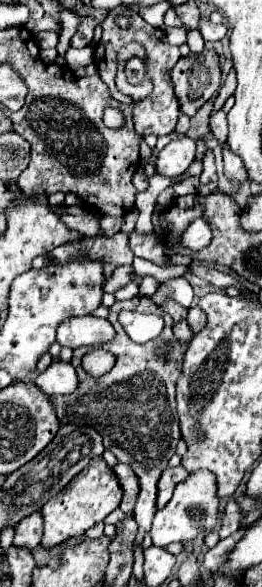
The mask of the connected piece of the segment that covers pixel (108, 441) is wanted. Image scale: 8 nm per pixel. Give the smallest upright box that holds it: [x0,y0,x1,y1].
[49,296,187,544]

